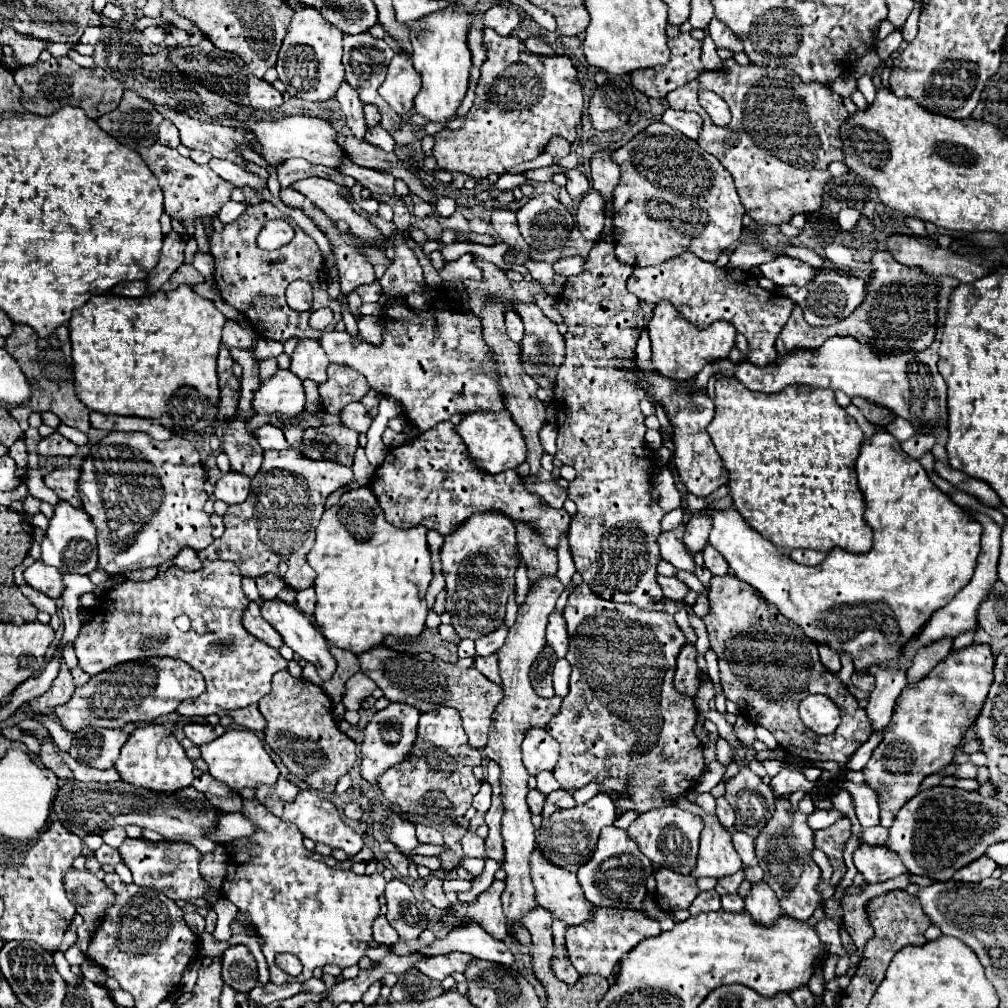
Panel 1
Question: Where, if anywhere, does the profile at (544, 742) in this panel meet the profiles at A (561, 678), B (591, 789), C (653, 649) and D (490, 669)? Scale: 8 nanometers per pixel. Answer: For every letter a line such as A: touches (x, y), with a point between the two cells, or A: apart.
A: apart
B: apart
C: touches (558, 743)
D: apart

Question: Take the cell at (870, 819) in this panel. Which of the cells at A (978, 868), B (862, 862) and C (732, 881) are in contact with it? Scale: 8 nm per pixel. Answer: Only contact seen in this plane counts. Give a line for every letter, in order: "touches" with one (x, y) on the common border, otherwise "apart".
A: apart
B: apart
C: apart

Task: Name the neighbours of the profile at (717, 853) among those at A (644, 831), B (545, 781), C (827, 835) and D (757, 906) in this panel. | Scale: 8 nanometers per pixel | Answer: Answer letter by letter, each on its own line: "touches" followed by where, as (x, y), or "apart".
A: touches (699, 843)
B: apart
C: apart
D: apart

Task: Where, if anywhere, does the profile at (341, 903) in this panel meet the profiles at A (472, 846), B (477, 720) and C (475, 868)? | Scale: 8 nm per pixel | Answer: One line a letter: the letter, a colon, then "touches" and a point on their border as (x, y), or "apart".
A: apart
B: apart
C: apart

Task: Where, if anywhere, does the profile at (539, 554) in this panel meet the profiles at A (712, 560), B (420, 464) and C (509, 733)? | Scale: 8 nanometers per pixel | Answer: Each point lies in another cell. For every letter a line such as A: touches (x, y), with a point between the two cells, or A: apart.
A: apart
B: touches (539, 533)
C: touches (541, 577)

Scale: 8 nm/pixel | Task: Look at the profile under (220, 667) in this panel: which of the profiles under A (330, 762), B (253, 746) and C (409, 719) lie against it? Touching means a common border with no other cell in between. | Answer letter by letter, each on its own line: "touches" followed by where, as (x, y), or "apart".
A: touches (271, 684)
B: apart
C: apart

